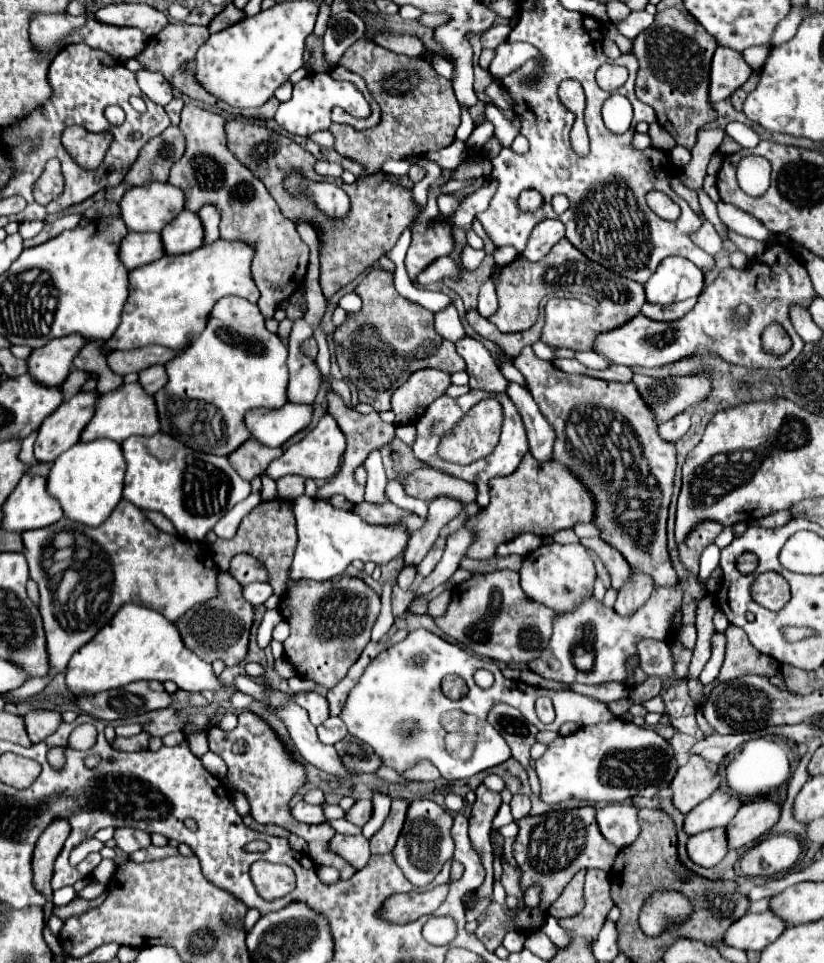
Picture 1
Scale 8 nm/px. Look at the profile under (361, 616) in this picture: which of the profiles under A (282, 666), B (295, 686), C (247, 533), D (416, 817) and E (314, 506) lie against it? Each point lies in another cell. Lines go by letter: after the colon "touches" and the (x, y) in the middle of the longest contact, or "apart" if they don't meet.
A: touches (291, 664)
B: touches (310, 680)
C: touches (286, 589)
D: apart
E: touches (310, 579)

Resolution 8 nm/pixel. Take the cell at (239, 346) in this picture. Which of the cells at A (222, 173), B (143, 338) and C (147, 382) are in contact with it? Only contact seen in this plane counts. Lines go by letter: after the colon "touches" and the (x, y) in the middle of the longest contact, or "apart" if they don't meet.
A: touches (260, 311)
B: touches (209, 313)
C: touches (166, 378)

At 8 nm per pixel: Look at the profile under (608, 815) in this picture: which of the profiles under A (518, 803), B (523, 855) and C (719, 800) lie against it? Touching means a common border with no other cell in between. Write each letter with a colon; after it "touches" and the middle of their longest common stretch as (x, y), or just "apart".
A: apart
B: touches (601, 831)
C: apart

